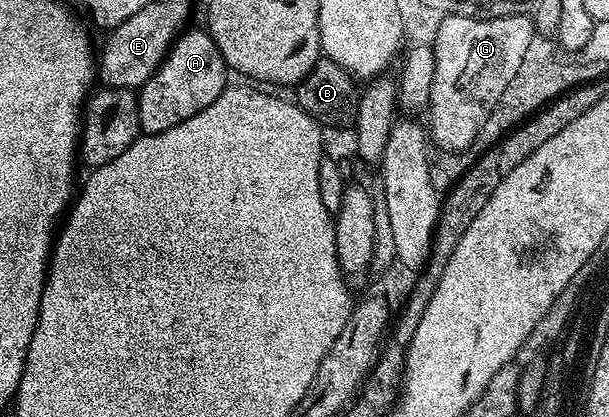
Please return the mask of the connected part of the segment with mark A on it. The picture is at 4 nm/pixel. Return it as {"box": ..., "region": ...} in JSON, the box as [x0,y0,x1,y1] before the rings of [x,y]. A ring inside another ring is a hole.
{"box":[138,30,229,135],"region":[[[184,30],[170,46],[163,63],[146,84],[138,88],[139,126],[144,135],[165,133],[165,129],[173,129],[173,125],[181,125],[181,121],[189,121],[193,113],[201,113],[205,105],[213,105],[217,97],[229,86],[229,68],[221,57],[221,49],[213,41],[206,30]]]}

